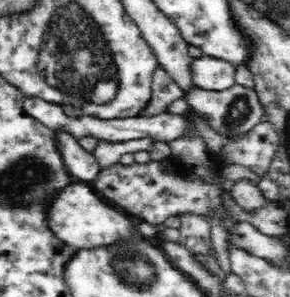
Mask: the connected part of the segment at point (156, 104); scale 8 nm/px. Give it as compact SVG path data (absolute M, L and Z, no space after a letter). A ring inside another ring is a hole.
M161 65L153 71L151 83L148 102L141 108L137 117L153 117L170 112L171 105L184 97L184 93L172 82Z

